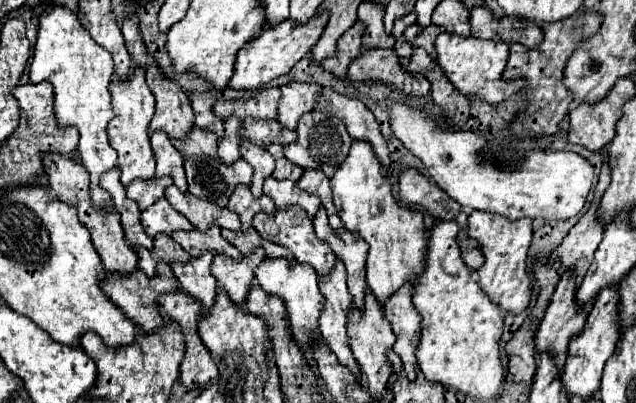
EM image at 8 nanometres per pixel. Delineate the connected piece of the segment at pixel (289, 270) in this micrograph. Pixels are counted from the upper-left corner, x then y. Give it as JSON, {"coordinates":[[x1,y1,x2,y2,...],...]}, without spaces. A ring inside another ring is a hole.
{"coordinates":[[266,258,254,270,254,276,266,292,276,294,284,300,284,304,288,308,288,322,290,322,290,330,294,334,294,340,300,344,300,348,306,354,310,354,310,342,312,342,314,334,318,334,318,316,320,316,320,310,324,304,322,294,318,290,318,274,314,272,314,268,310,268,310,264,300,264,296,260]]}

